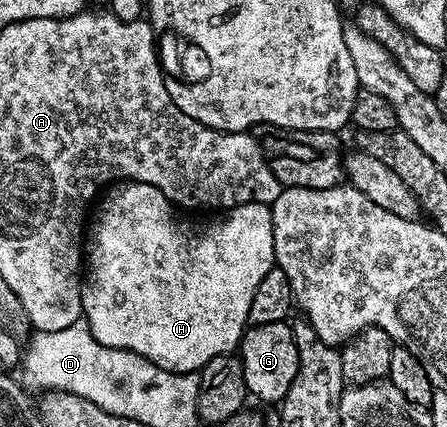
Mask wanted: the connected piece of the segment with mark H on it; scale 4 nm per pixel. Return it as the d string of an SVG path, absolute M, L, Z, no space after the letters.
M121 181L111 188L103 191L99 199L100 207L95 207L94 217L90 222L90 229L86 234L86 273L82 278L82 318L87 322L94 340L98 344L129 350L146 360L150 360L158 368L166 368L175 374L190 374L198 372L214 356L233 353L239 347L240 339L249 325L248 313L250 300L254 300L254 292L258 292L258 284L262 284L262 276L276 266L276 253L274 252L274 228L272 227L272 207L262 202L247 202L241 206L233 206L223 216L216 216L213 222L191 222L191 217L181 216L174 209L171 202L158 188L145 182Z

